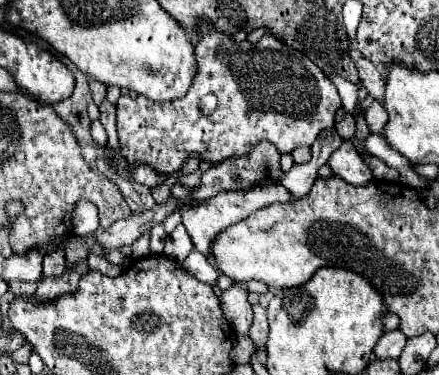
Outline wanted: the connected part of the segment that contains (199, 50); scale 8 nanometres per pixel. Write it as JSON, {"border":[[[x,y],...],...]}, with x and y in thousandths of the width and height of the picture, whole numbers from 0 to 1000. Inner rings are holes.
{"border":[[[453,51],[453,93],[440,115],[449,195],[435,237],[417,264],[399,269],[339,269],[335,259],[298,264],[276,253],[267,275],[267,355],[271,392],[257,397],[235,387],[239,419],[253,429],[253,445],[267,451],[267,413],[289,429],[289,445],[339,440],[367,467],[390,467],[412,451],[421,424],[449,403],[467,429],[499,435],[531,413],[558,413],[576,387],[608,371],[640,408],[663,408],[677,392],[708,387],[736,344],[763,333],[763,296],[777,285],[777,259],[745,200],[704,163],[690,141],[636,115],[626,93],[599,93],[585,115],[535,115],[526,93],[499,93],[472,72],[472,51]]]}

